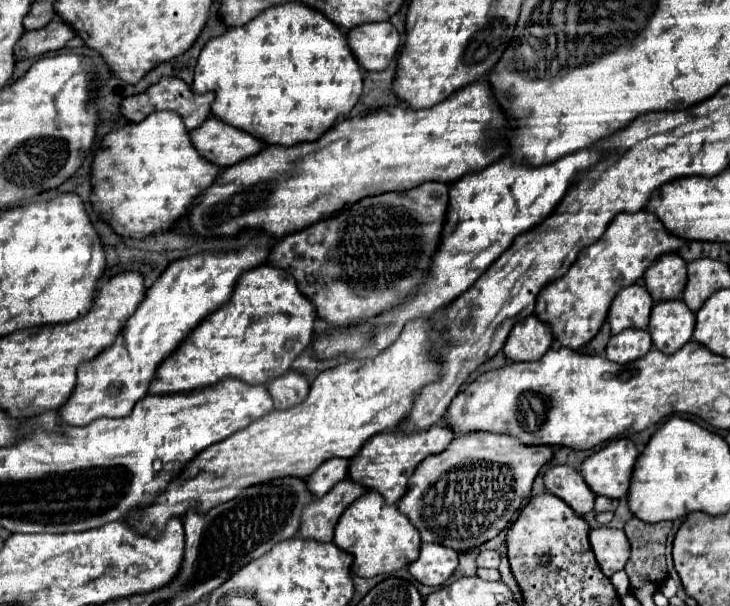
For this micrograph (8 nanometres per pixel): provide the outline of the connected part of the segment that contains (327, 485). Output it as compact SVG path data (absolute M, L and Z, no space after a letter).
M328 459L308 477L308 489L314 491L316 497L326 495L338 481L348 477L348 465L348 459Z

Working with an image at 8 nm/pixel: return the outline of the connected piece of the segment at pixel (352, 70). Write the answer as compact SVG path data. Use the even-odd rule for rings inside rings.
M282 3L282 5L274 5L262 11L262 15L254 17L250 23L242 25L242 27L232 27L228 31L224 31L220 37L214 37L206 43L206 47L202 49L198 63L196 63L196 75L194 75L194 83L192 83L192 91L194 93L208 93L214 91L216 99L212 103L212 113L216 117L220 117L222 121L228 121L232 125L236 125L238 129L244 129L252 135L258 135L264 139L264 143L272 145L296 145L300 141L316 141L324 131L328 131L328 127L334 125L334 121L340 115L346 115L352 111L352 107L356 105L356 101L362 95L362 67L356 61L350 45L348 45L348 37L346 33L340 31L340 27L336 27L326 15L322 15L320 11L302 5L302 3Z

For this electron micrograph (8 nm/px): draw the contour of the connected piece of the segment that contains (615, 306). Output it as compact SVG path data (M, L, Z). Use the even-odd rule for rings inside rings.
M638 283L638 285L624 287L624 291L620 291L616 295L616 299L612 301L610 311L608 311L608 321L610 321L612 333L620 333L628 327L646 329L652 305L654 305L654 301L648 295L644 285Z

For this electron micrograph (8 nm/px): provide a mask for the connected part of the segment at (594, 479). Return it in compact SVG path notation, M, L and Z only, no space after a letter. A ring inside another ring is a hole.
M616 439L594 455L586 457L580 473L596 495L622 499L628 495L632 469L638 455L640 453L630 439Z

